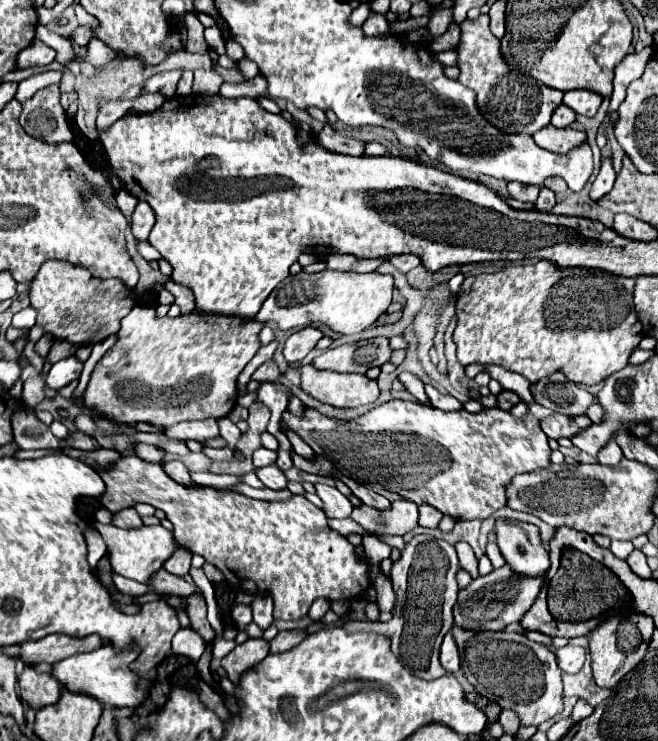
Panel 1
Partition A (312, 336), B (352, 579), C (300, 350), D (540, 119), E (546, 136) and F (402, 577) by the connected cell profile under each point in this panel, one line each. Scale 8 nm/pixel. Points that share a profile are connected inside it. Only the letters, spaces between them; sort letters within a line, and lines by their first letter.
A C
B
D
E
F

